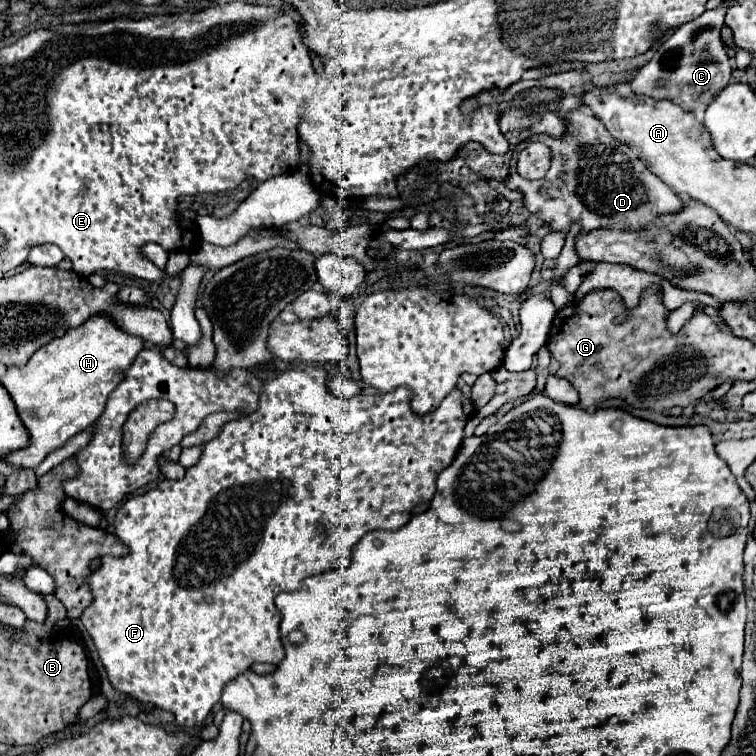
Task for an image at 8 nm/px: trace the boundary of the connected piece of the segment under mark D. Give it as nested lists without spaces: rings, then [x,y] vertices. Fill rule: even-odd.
[[[572,110],[564,116],[564,122],[566,134],[558,140],[548,134],[538,134],[540,142],[552,146],[550,172],[542,180],[526,180],[516,172],[516,158],[512,158],[510,176],[504,182],[510,190],[520,192],[524,206],[534,216],[548,222],[552,230],[568,232],[574,220],[582,224],[582,232],[594,228],[638,230],[662,214],[682,210],[682,200],[640,160],[622,164],[606,162],[606,150],[614,150],[616,142],[594,114],[588,110]]]

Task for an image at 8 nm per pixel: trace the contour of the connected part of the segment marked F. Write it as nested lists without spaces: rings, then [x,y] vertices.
[[[308,366],[306,370],[298,368],[286,370],[282,376],[270,380],[264,386],[260,394],[260,406],[252,416],[242,416],[238,420],[226,422],[220,434],[202,446],[200,462],[188,468],[182,480],[162,480],[156,488],[148,490],[146,494],[128,498],[116,514],[114,528],[116,536],[130,548],[130,554],[124,558],[104,556],[100,568],[92,572],[92,576],[88,578],[94,602],[82,612],[80,620],[98,648],[100,660],[108,672],[108,680],[112,682],[114,690],[130,694],[144,704],[152,702],[156,708],[172,712],[180,726],[192,726],[192,728],[204,726],[204,720],[214,708],[214,704],[220,700],[226,682],[248,670],[254,662],[270,662],[270,664],[282,662],[284,648],[280,642],[280,612],[274,606],[274,598],[280,592],[298,590],[302,580],[312,574],[322,574],[328,570],[346,570],[350,566],[354,546],[366,532],[402,528],[410,520],[410,510],[414,506],[432,500],[436,492],[436,478],[444,468],[452,464],[464,438],[464,426],[468,418],[474,414],[472,400],[464,396],[458,388],[454,388],[432,414],[416,414],[410,408],[412,390],[404,386],[384,396],[358,394],[350,400],[342,400],[334,396],[330,390],[326,390],[328,376],[330,372],[320,366]]]

